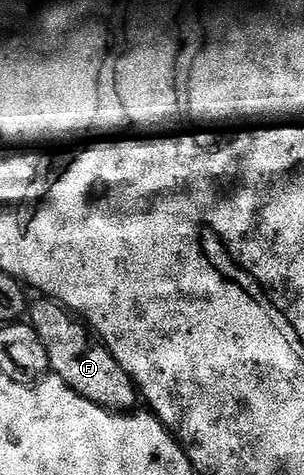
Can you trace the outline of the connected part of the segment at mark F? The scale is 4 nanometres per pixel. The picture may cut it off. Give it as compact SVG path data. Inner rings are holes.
M36 300L40 302L31 303L30 306L30 318L32 314L32 330L31 333L35 337L39 338L42 348L46 348L46 356L50 356L50 371L55 377L62 379L68 387L74 391L78 396L82 396L95 406L101 406L104 410L110 410L113 412L132 412L137 409L136 402L138 403L138 387L128 373L122 368L122 364L118 364L118 360L114 360L114 356L111 352L104 347L104 343L100 341L99 338L95 337L91 330L88 329L87 325L79 317L73 316L69 311L61 308L57 303L51 300Z

